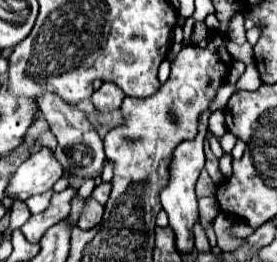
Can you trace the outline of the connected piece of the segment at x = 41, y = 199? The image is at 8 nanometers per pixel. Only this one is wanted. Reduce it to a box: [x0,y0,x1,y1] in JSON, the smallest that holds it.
[26,190,52,214]

